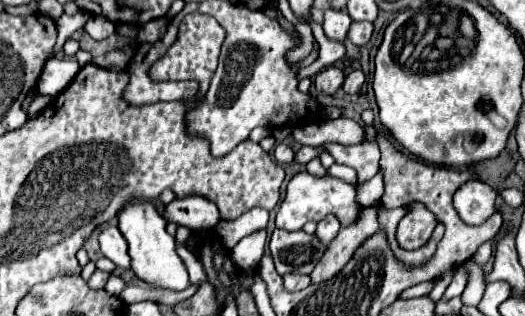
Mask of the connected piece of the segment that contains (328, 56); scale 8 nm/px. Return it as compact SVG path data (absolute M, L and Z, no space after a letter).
M314 24L314 38L320 44L320 56L317 60L307 67L299 70L297 79L298 81L309 78L310 75L318 74L320 70L324 70L326 66L332 66L334 62L338 62L340 58L344 58L344 44L342 42L332 42L324 36L324 31L320 24Z

